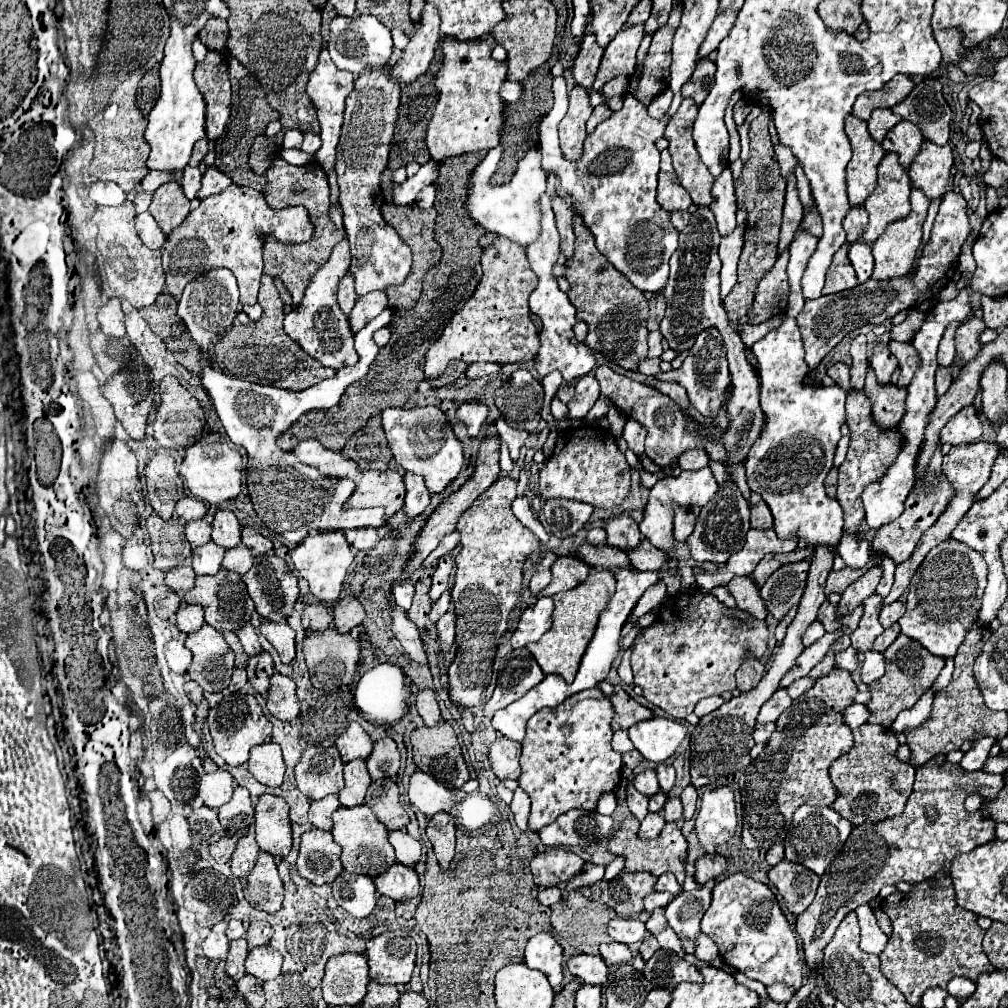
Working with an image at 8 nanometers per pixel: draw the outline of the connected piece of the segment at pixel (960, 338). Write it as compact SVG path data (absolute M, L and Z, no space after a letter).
M974 317L972 323L962 323L958 327L954 341L956 341L956 355L958 355L960 361L968 363L968 361L972 361L978 355L978 351L982 349L980 343L978 343L978 335L984 329L986 329L984 327L984 321L982 319L976 319L976 317Z

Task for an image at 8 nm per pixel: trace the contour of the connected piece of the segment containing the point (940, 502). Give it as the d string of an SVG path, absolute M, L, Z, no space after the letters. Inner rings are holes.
M926 469L926 473L914 483L912 491L908 493L904 513L898 519L894 519L894 521L890 521L890 523L886 523L884 527L878 529L872 547L874 549L882 549L896 565L906 561L906 559L910 559L910 555L916 549L922 533L936 523L936 519L944 513L944 509L948 507L948 503L952 501L954 495L956 495L956 491L952 489L948 477L942 471L940 473L930 473Z

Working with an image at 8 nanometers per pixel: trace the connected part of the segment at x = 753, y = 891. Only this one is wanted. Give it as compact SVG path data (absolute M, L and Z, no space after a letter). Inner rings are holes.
M744 873L718 881L712 891L712 903L700 921L700 929L718 945L720 957L748 979L756 979L764 985L788 983L794 989L802 987L798 939L768 885Z

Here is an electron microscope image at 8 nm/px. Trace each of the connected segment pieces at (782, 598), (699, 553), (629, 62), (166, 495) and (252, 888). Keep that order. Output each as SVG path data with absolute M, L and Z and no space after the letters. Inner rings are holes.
M808 561L782 565L762 587L762 599L770 615L786 615L792 605L798 605L806 587Z
M738 485L730 487L718 487L718 493L712 497L712 501L700 509L700 515L696 519L696 527L692 535L686 539L686 545L690 549L692 559L696 561L712 561L712 563L726 563L734 553L738 553L744 547L746 533L750 529L750 507L744 499Z
M642 25L636 27L624 27L606 47L596 81L592 85L594 91L598 91L604 83L614 79L616 75L632 75L636 65L636 51L642 41Z
M160 451L152 455L146 463L144 477L146 477L148 503L160 517L170 519L176 501L184 497L182 477L176 471L174 457L168 451Z
M266 851L258 853L254 869L246 877L244 897L246 901L252 901L256 909L262 909L268 913L274 913L280 909L284 899L284 887L278 877L276 859L270 853Z

